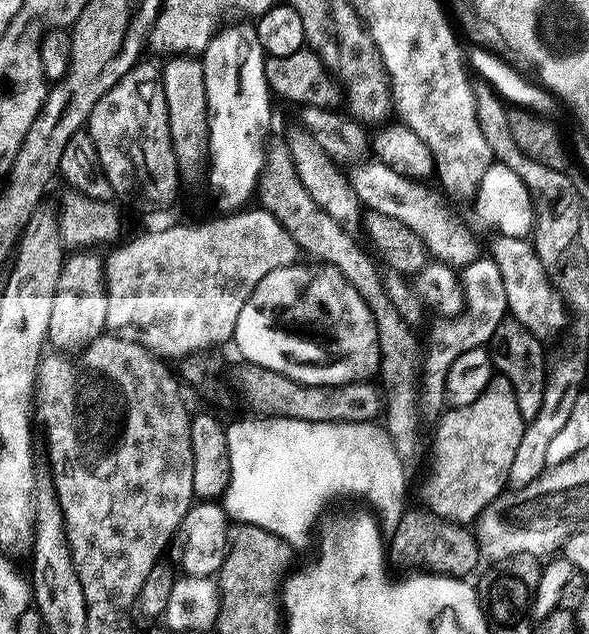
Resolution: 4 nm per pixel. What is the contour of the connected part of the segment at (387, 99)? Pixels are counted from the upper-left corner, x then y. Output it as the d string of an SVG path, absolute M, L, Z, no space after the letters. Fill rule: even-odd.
M340 8L340 22L332 22L332 44L330 52L321 54L325 65L340 82L346 91L346 108L353 112L364 124L376 124L380 126L389 119L393 111L392 90L388 82L387 73L384 71L384 64L380 61L380 56L376 52L376 44L372 37L368 35L365 25L346 24L344 18L352 18L356 13L355 9L350 14L342 12ZM349 100L349 102L348 102ZM389 112L389 116L388 116Z

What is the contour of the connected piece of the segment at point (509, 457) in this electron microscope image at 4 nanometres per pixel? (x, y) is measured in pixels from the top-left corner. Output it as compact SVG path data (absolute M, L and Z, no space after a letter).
M499 374L493 375L484 393L474 398L474 402L457 408L449 407L447 411L448 413L440 420L440 429L436 432L436 461L432 464L432 478L428 482L426 504L431 512L438 514L442 519L468 526L485 508L501 499L500 491L505 491L510 465L514 463L518 442L522 442L526 421L518 410L510 378Z

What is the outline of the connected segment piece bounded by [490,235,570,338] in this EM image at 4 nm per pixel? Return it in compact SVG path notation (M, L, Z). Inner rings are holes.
M497 235L492 244L490 256L501 270L505 288L505 302L511 319L517 320L526 331L532 332L537 338L552 336L564 327L569 327L570 313L563 297L557 292L548 270L542 266L536 249L527 239L519 236Z

